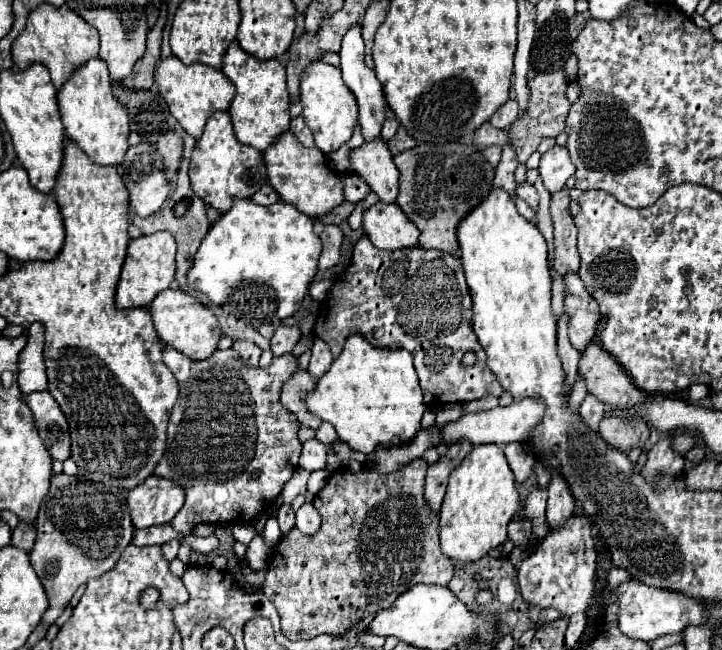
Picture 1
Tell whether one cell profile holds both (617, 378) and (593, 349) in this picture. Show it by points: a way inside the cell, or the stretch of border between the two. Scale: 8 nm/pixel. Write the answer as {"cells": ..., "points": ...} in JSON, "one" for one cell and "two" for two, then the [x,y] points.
{"cells":"one","points":[[596,370]]}

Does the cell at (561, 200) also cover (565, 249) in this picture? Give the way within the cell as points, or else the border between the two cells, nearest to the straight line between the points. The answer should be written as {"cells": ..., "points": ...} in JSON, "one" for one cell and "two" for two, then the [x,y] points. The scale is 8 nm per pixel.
{"cells":"one","points":[[559,225]]}

